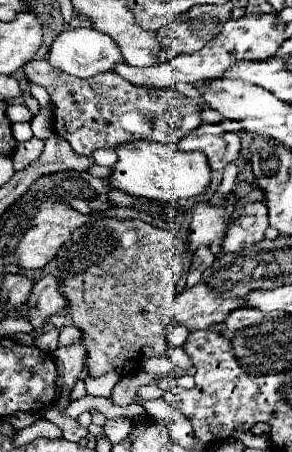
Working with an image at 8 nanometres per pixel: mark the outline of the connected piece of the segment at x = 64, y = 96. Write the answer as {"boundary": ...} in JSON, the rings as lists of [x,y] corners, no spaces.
{"boundary":[[[31,59],[25,67],[25,77],[31,83],[37,83],[47,89],[55,109],[53,109],[53,131],[69,141],[75,153],[91,155],[95,149],[149,139],[157,143],[177,145],[185,135],[203,125],[199,113],[203,109],[201,101],[187,99],[169,89],[149,89],[133,85],[119,77],[117,73],[100,73],[88,79],[79,79],[57,71],[49,65],[47,59]]]}

